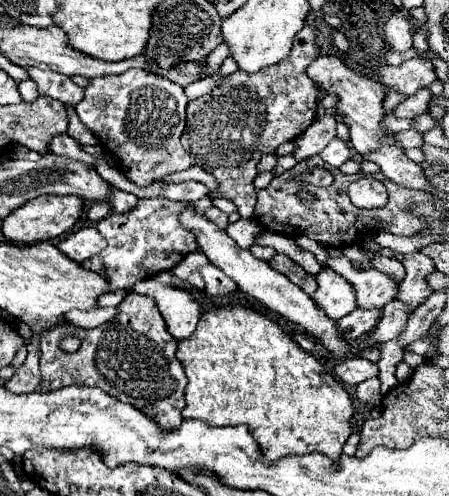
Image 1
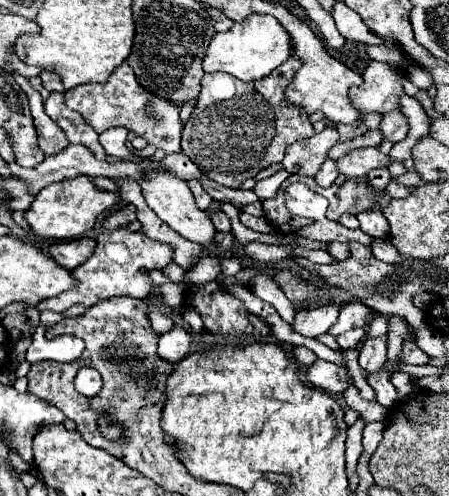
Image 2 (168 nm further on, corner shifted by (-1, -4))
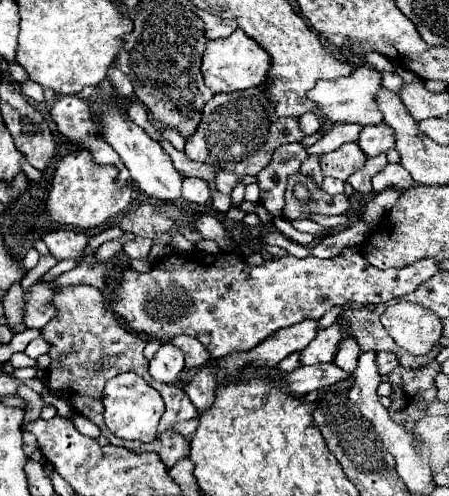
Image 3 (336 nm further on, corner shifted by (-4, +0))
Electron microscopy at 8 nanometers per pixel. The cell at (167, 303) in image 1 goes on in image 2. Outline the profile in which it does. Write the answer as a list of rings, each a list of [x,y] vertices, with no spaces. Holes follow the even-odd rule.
[[[175,325],[171,331],[163,333],[159,339],[159,357],[171,363],[181,361],[191,351],[191,333],[189,329]]]

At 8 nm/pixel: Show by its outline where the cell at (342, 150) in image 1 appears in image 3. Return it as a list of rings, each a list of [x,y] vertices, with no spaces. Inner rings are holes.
[[[324,177],[322,189],[324,189],[328,195],[340,195],[340,193],[344,193],[344,181],[332,179],[332,177]]]

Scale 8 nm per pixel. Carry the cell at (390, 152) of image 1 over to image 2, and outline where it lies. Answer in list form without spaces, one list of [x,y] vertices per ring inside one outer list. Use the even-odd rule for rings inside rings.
[[[367,147],[367,149],[351,151],[345,157],[341,157],[337,161],[337,167],[339,167],[339,173],[343,173],[345,177],[359,179],[373,169],[389,167],[389,163],[391,163],[389,155],[381,153],[377,147]]]

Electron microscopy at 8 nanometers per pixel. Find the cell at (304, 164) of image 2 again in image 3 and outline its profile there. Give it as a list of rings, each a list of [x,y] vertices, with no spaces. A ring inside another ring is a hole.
[[[300,143],[280,145],[280,149],[276,149],[276,153],[272,155],[270,163],[256,175],[260,187],[260,203],[274,217],[282,217],[288,175],[296,173],[306,157],[306,147],[302,147]]]

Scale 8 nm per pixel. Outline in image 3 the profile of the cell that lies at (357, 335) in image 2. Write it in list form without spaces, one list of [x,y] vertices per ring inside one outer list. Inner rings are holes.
[[[344,337],[338,343],[338,351],[334,355],[334,363],[344,369],[346,373],[352,373],[356,369],[356,361],[360,355],[360,347],[356,345],[356,341],[352,341],[352,337]]]

